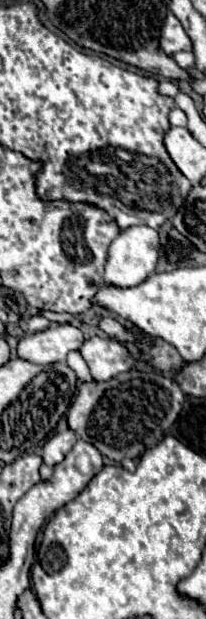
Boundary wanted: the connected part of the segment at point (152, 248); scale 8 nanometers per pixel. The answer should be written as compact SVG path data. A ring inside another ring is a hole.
M147 225L129 227L129 229L121 231L113 239L113 243L109 245L103 279L105 279L105 283L121 285L121 287L139 285L141 281L145 281L145 277L149 277L149 273L155 271L157 259L159 259L159 235L157 235L157 231L147 227Z

